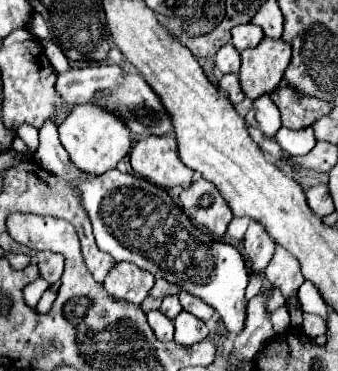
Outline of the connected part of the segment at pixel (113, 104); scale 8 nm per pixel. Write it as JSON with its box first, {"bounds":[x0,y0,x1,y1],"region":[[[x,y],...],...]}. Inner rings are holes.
{"bounds":[56,64,174,136],"region":[[[108,64],[88,66],[88,68],[70,70],[66,74],[60,74],[56,80],[56,90],[62,94],[62,98],[68,106],[86,104],[96,90],[104,90],[104,92],[108,92],[108,98],[102,104],[108,110],[114,110],[116,114],[120,114],[124,118],[124,122],[128,122],[128,128],[134,134],[138,134],[138,136],[166,136],[166,134],[174,132],[170,114],[166,112],[158,94],[148,86],[148,82],[138,72],[130,72],[128,76],[122,76],[122,70],[116,64],[114,66],[108,66]]]}

